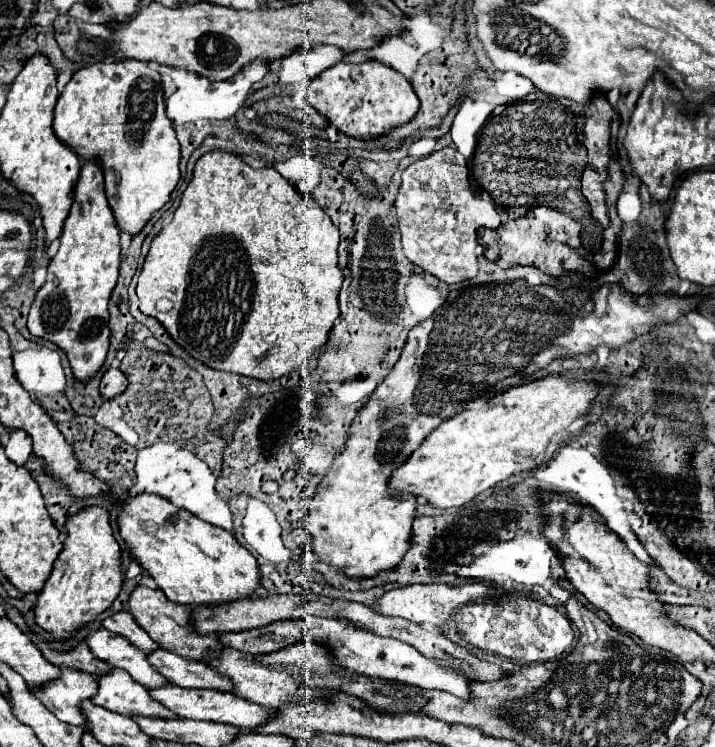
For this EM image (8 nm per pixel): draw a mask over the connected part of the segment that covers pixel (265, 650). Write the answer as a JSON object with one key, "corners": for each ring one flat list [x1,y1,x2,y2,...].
{"corners":[[307,616,307,618,271,622,267,626,245,630,245,632,223,632,223,634,219,634,219,642,225,648,235,648,235,650,241,650,241,652,249,652,253,656,269,654,269,652,275,652,277,648,285,648,287,644,295,644,295,642,303,642,303,640,319,640,319,642,325,642,325,644,333,644,335,662,343,664,345,668,349,668,353,672,367,674,371,678,399,680,399,682,407,682,407,684,419,686,419,688,445,690,445,692,451,692,459,698,469,698,469,682,467,682,465,676,455,674,449,668,437,666,433,660,421,656,413,646,409,646,401,640,383,638,383,636,377,636,369,630,357,630,355,632,355,628,349,628,349,626,341,624,339,620]]}

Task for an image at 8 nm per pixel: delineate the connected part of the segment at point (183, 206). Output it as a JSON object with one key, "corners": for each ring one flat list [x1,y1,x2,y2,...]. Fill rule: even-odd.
{"corners":[[213,150,197,160,193,178,183,192,181,204,177,206,173,220,167,226,163,226,161,232,151,242,151,248,145,258,143,270,139,274,139,284,137,284,137,296,141,302,139,308,143,314,157,318,167,328,167,332,173,336,173,340,181,344,199,362,211,368,239,372,243,376,251,376,259,380,279,378,299,368,303,362,309,360,309,356,315,350,321,348,321,344,327,340,327,332,331,330,335,318,339,316,337,294,341,290,343,274,337,266,337,246,339,246,339,230,333,226,331,218,323,212,323,208,319,208,315,200,301,196,301,192,287,178,283,178,275,168,271,166,251,168,245,162,245,158,239,154]]}

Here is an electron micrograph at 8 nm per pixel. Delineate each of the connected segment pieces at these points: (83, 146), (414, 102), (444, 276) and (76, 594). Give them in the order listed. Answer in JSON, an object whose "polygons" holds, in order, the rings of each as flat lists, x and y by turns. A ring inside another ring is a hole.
{"polygons":[[[101,60,77,70,67,82,63,94,57,98,53,130,59,140,69,144,79,156,83,156,85,160,93,158,101,162,109,206,115,214,119,228,127,230,131,236,145,226,153,212,157,212,165,202,169,202,169,196,181,178,179,140,165,112,161,74,153,70,151,62]],[[365,60,361,64,341,62,341,66,327,68,309,82,307,102,333,122,339,132,365,140,387,134,391,128,411,120,419,110,419,98,409,80,379,60]],[[443,148,433,152,427,158,421,158,407,166,403,172,403,182,395,200,397,216,399,216,399,230,401,230,401,242,405,256,419,266,421,270,437,276,439,280,447,284,465,282,477,276,477,230,481,226,485,228,497,228,499,226,499,212,495,206,487,206,483,200,475,200,471,184,469,184,469,170,467,160,455,150,455,148]],[[85,506,67,518,67,538,63,542,63,550,55,560,55,568,35,606,37,624,43,630,53,632,59,640,69,638,73,630,95,620,97,614,107,610,121,592,121,548,113,536,109,516,109,510,103,506]]]}

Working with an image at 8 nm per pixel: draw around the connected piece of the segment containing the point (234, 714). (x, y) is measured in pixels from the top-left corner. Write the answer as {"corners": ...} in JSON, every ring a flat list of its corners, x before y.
{"corners":[[167,682,161,688,151,688,149,690,151,698,175,712,181,718,191,718,191,720,211,720,211,722,223,722,223,724,233,724,233,726,243,726,243,728,255,728,255,724,263,724,267,720,267,712,273,712,269,708,263,708,259,704,247,702,243,698,237,698,231,692,221,692,221,690,203,690,203,688,181,688,177,684]]}

